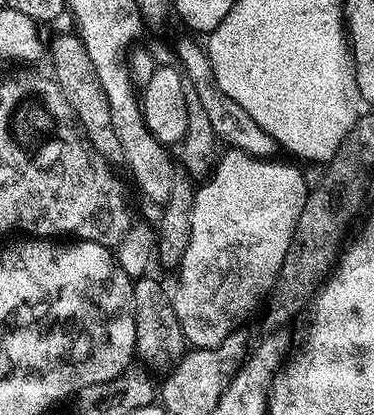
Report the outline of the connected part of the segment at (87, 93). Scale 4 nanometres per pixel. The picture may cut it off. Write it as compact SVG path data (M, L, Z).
M72 34L59 36L48 48L48 58L53 58L51 75L67 97L75 117L81 122L81 127L97 154L113 161L113 158L121 155L121 146L119 137L115 135L115 125L111 125L111 105L107 105L107 93L103 93L103 85L99 85L99 73L95 73L95 65L87 54L80 34Z

